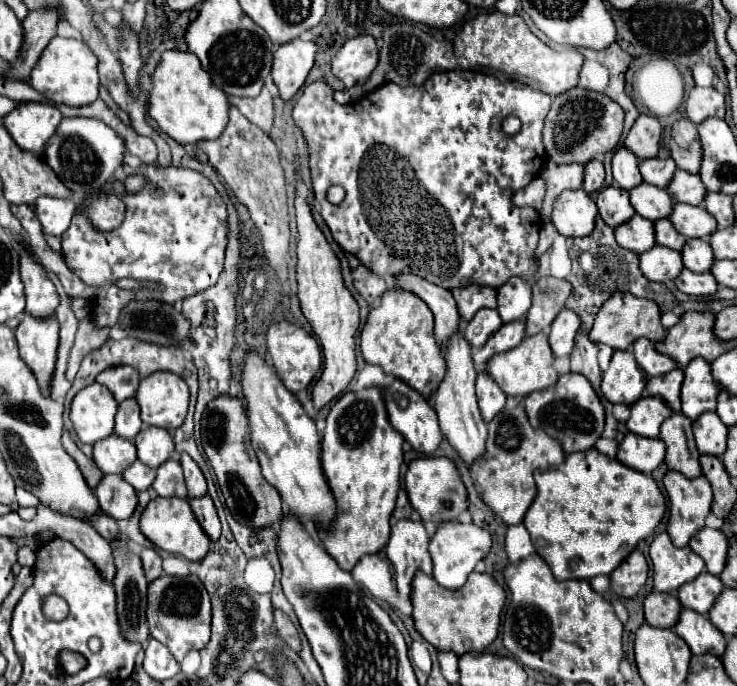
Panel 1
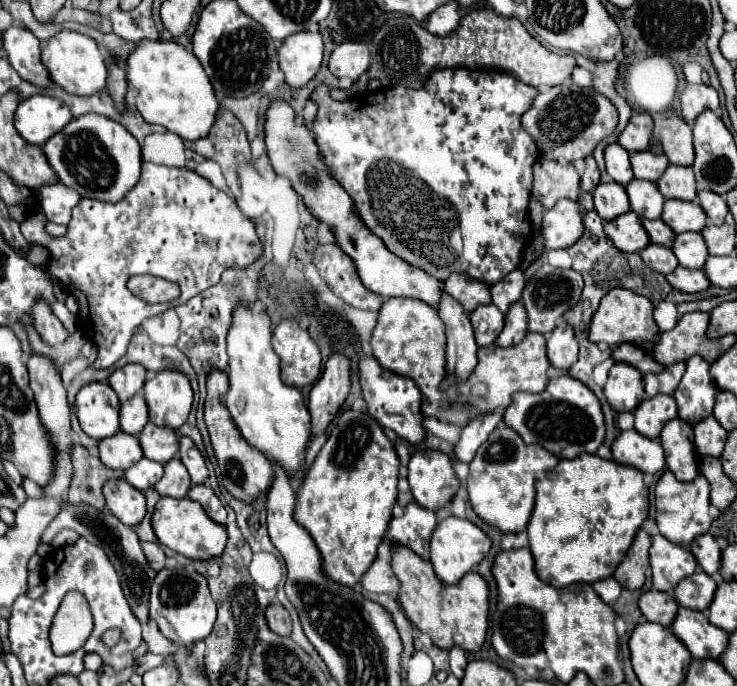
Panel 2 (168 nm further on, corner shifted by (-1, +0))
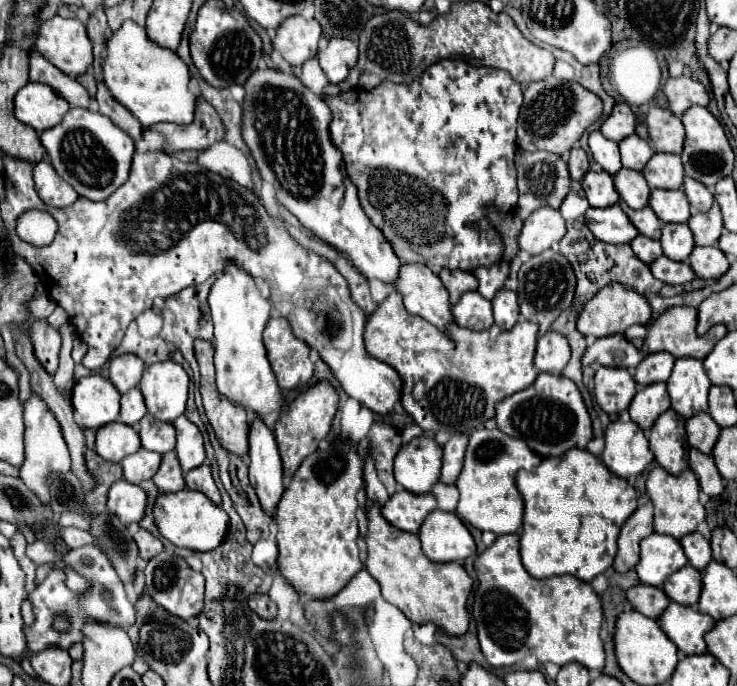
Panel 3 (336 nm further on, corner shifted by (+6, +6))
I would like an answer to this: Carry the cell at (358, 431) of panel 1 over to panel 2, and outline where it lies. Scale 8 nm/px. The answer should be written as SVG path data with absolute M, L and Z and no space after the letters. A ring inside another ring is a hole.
M344 411L336 419L328 441L324 443L312 467L304 475L304 481L296 493L294 507L294 521L308 529L320 551L324 577L344 587L354 587L376 559L376 549L388 529L388 521L392 519L392 507L396 503L398 465L400 463L394 453L392 441L384 435L378 421L372 419L368 413Z

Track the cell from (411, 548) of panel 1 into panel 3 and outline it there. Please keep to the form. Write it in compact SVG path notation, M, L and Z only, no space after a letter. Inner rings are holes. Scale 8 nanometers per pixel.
M397 491L381 509L381 515L397 529L407 533L419 533L423 519L437 507L433 493L411 495L409 491Z

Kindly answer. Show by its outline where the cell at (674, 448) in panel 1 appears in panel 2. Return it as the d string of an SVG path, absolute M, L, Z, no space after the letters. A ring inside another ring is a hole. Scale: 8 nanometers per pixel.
M672 419L660 433L666 453L666 465L678 481L692 481L698 475L698 455L692 441L692 427L686 421Z

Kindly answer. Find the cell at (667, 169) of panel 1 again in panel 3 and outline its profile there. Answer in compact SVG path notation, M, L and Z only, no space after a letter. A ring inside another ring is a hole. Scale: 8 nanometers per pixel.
M629 135L625 137L621 143L619 143L619 149L621 149L621 161L623 161L623 167L627 169L637 169L641 171L645 167L645 163L655 155L653 147L643 141L641 137L637 135Z

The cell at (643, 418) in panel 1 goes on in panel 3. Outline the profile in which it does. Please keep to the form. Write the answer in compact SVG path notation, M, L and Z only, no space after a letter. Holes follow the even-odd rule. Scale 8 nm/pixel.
M653 383L649 387L641 387L629 405L631 419L643 429L649 431L655 419L671 407L665 383Z

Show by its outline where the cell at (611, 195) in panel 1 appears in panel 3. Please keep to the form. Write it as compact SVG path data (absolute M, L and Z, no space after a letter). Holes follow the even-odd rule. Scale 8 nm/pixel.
M589 171L583 179L583 189L591 207L611 207L619 201L613 177L605 171Z

